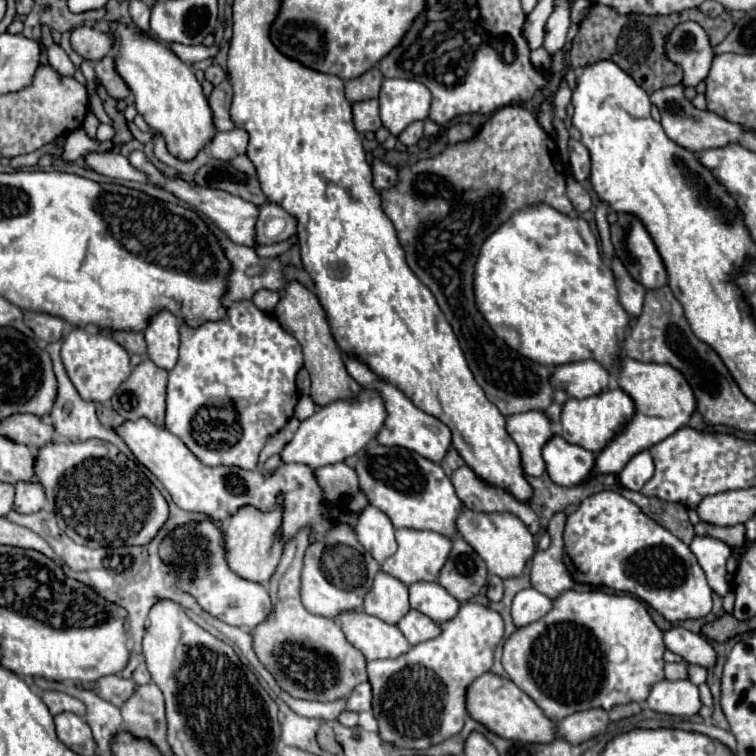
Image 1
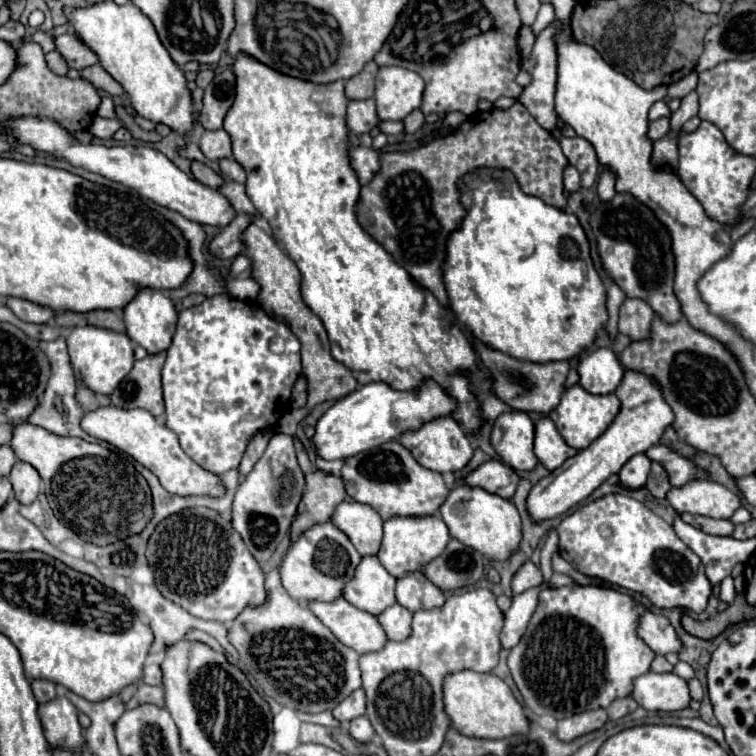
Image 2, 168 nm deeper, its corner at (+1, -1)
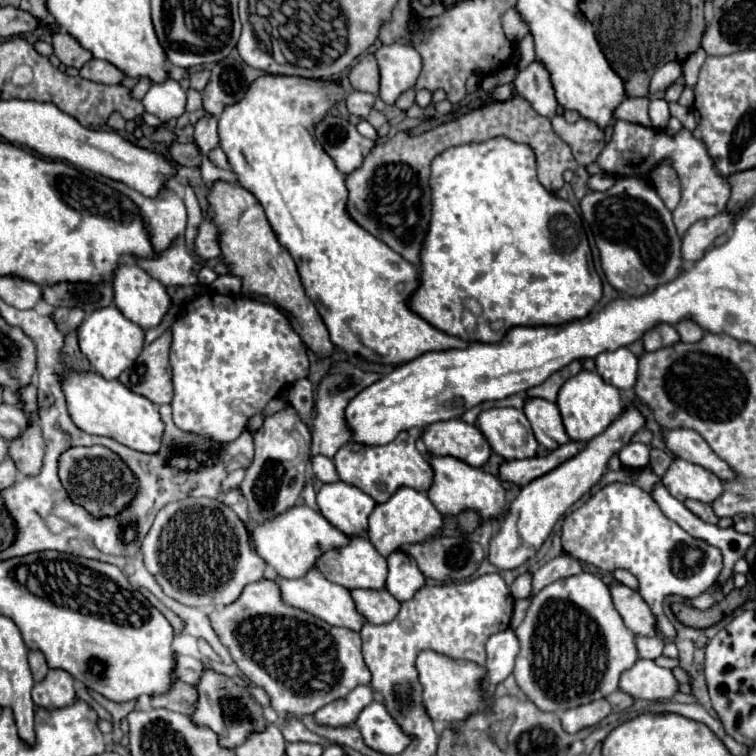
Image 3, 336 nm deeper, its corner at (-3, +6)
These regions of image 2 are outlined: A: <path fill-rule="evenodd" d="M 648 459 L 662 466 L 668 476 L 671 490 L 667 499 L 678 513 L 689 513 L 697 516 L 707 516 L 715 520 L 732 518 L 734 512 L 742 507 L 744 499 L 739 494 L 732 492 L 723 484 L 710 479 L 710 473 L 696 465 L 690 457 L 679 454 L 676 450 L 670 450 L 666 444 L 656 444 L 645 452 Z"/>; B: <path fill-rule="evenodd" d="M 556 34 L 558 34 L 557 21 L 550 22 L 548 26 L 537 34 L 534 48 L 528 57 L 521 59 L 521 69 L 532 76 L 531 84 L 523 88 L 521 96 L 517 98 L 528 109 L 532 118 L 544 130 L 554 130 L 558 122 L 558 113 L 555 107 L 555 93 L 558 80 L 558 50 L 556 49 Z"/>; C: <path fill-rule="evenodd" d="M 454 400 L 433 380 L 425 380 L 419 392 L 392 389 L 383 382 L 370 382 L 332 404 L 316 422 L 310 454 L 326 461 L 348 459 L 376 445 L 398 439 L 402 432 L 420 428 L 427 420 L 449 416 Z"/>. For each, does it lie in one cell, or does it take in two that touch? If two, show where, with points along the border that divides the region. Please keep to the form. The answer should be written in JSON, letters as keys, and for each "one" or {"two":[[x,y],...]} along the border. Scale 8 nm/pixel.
{"A":{"two":[[709,479],[692,479],[682,486],[671,488]]},"B":"one","C":"one"}

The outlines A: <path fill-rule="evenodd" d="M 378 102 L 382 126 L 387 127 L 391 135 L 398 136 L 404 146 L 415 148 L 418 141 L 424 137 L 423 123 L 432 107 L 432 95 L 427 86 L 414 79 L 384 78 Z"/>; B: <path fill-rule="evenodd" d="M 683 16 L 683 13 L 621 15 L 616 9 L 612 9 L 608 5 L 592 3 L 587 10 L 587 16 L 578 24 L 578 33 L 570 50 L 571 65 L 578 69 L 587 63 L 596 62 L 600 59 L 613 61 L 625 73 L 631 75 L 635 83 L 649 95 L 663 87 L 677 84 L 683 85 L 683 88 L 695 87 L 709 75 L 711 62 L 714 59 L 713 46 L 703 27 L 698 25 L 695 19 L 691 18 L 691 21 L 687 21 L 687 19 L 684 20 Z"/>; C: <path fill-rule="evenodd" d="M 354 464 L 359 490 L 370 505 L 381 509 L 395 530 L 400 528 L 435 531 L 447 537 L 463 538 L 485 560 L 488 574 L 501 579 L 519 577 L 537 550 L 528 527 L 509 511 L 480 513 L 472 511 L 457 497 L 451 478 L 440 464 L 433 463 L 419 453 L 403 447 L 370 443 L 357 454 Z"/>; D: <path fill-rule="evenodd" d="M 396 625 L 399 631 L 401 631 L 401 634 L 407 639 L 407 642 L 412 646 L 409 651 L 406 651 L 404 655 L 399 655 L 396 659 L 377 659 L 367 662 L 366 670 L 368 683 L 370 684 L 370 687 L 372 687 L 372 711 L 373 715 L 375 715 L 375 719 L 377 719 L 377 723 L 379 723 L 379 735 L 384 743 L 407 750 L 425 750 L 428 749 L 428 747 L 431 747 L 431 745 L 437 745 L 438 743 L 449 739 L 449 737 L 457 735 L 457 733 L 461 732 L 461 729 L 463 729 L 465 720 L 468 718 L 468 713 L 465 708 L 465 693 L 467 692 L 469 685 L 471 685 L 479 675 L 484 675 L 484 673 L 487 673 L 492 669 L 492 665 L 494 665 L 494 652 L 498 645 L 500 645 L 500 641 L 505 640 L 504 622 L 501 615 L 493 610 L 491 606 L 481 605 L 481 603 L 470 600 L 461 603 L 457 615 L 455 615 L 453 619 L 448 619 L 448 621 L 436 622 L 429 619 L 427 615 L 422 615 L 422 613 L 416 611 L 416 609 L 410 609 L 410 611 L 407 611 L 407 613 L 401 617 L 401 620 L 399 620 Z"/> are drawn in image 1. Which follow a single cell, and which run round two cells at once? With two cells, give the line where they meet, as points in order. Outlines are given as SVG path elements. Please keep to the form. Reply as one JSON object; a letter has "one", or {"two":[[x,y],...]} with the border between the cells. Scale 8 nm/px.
{"A":{"two":[[423,121],[419,119],[411,122],[398,136]]},"B":{"two":[[683,19],[668,34],[664,47],[665,55],[682,71],[680,83]]},"C":{"two":[[464,506],[454,522],[457,536]]},"D":{"two":[[437,622],[436,624],[440,628],[438,634],[433,638],[412,645]]}}

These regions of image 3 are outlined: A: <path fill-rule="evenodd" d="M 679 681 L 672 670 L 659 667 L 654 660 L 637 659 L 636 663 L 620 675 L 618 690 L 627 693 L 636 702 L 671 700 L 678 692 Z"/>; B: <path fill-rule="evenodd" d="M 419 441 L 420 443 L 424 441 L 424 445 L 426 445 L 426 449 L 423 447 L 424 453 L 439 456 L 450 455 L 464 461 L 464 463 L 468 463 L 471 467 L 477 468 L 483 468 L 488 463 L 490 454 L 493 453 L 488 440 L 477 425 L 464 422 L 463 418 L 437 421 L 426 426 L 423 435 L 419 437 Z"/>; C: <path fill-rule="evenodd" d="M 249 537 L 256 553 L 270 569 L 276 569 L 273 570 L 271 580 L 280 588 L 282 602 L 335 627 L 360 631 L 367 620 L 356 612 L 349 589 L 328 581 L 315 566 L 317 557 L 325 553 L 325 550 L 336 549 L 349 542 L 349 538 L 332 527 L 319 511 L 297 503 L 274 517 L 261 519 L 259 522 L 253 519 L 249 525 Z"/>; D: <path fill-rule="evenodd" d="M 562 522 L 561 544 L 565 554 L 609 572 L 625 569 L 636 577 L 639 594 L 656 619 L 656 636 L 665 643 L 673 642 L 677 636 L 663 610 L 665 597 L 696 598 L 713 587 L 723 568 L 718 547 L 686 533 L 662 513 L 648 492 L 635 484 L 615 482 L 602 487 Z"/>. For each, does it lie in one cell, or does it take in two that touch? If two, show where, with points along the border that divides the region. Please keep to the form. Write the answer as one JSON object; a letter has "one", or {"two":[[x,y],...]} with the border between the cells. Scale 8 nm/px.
{"A":"one","B":"one","C":{"two":[[314,566],[302,576],[296,578],[287,578],[276,573],[274,574]]},"D":"one"}

